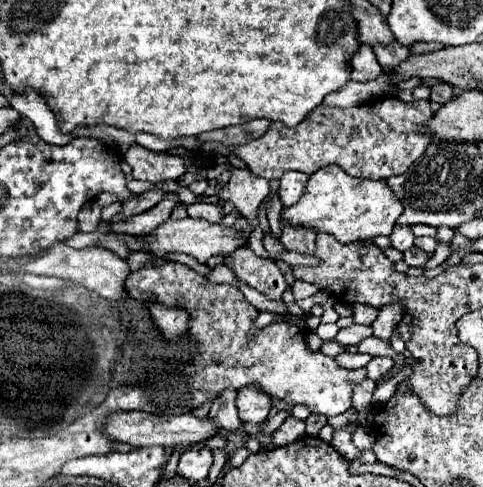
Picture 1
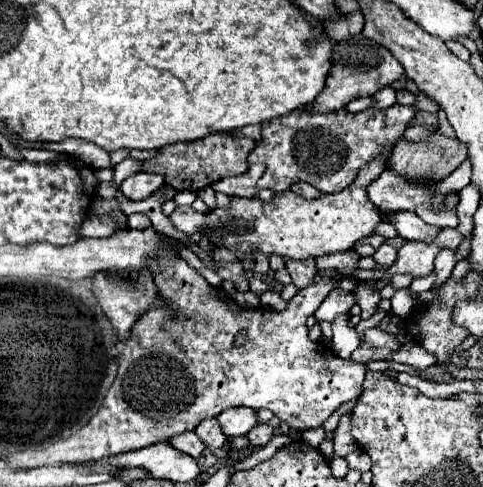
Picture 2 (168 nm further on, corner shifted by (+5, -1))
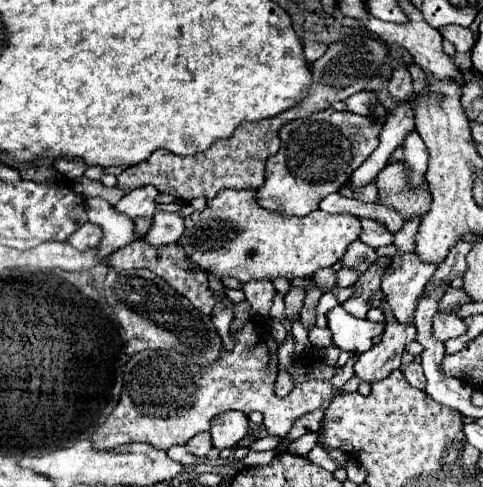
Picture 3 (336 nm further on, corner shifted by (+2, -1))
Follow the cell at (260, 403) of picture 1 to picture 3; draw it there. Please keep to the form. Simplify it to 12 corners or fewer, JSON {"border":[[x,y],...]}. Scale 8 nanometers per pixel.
{"border":[[222,412],[212,420],[218,450],[234,448],[250,430],[242,412]]}

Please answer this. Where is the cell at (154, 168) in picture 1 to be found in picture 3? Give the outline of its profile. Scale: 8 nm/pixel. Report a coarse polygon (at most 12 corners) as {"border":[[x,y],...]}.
{"border":[[154,186],[130,190],[116,210],[152,218],[156,210]]}

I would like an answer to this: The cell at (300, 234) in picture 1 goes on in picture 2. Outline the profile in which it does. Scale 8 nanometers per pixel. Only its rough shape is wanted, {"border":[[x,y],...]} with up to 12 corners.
{"border":[[287,260],[293,286],[303,290],[317,276],[315,260]]}

